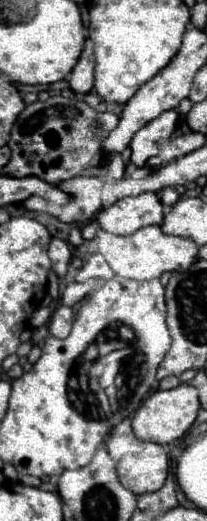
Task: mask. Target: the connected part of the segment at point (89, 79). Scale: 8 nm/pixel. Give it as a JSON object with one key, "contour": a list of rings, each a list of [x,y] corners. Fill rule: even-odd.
{"contour":[[[86,41],[84,51],[70,71],[70,91],[78,95],[86,95],[94,89],[94,51],[92,43]]]}

